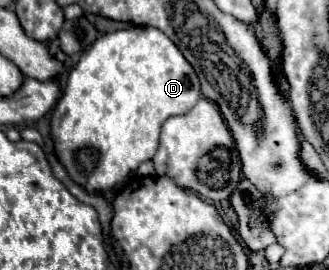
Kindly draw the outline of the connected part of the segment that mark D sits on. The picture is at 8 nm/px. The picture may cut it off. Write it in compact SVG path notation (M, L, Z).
M134 26L102 34L82 52L52 110L54 152L72 182L86 192L114 190L142 162L152 160L164 120L186 114L198 98L200 82L194 68L164 32Z

